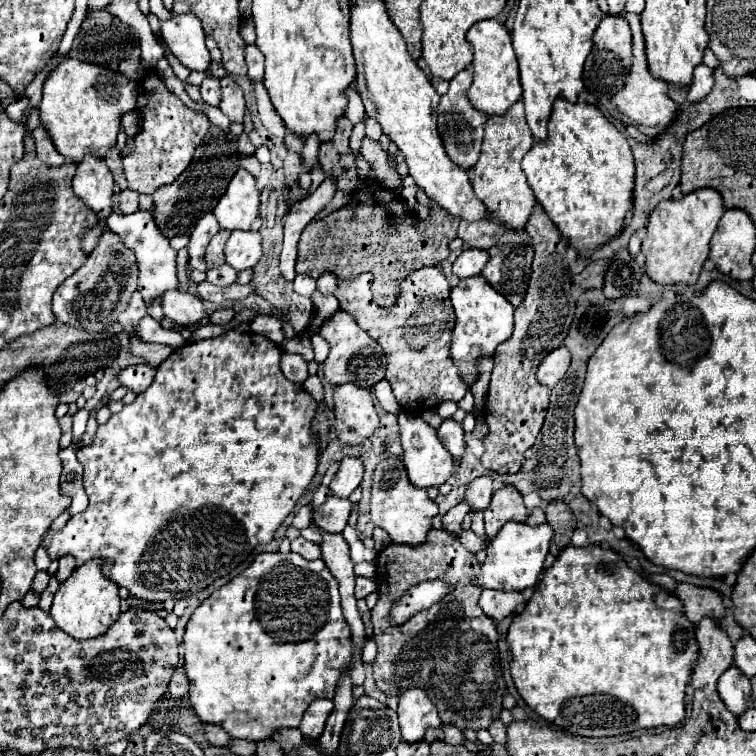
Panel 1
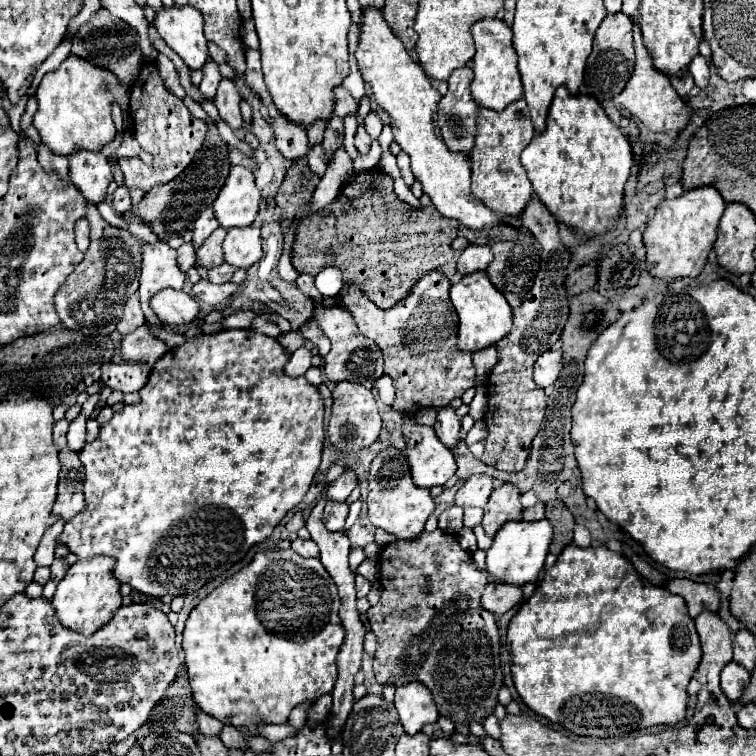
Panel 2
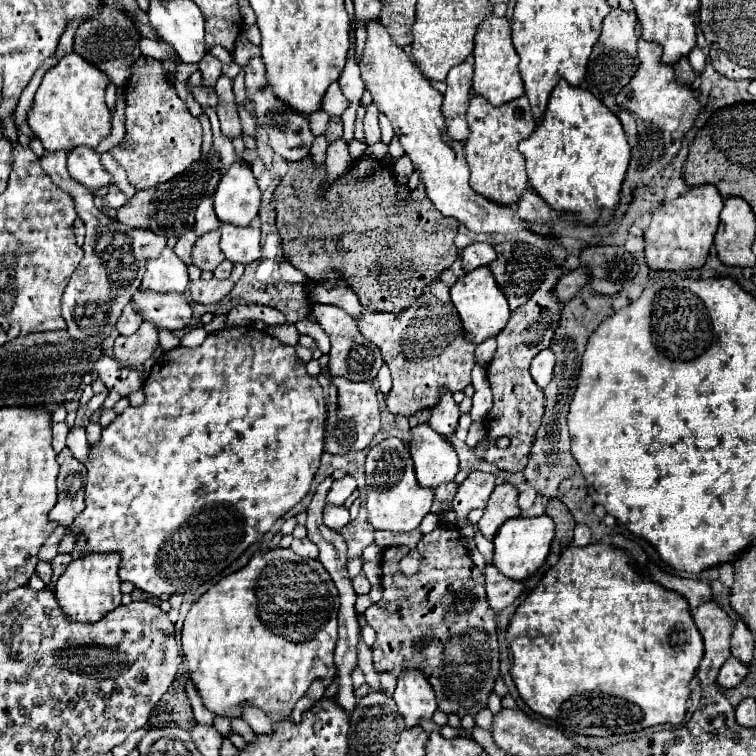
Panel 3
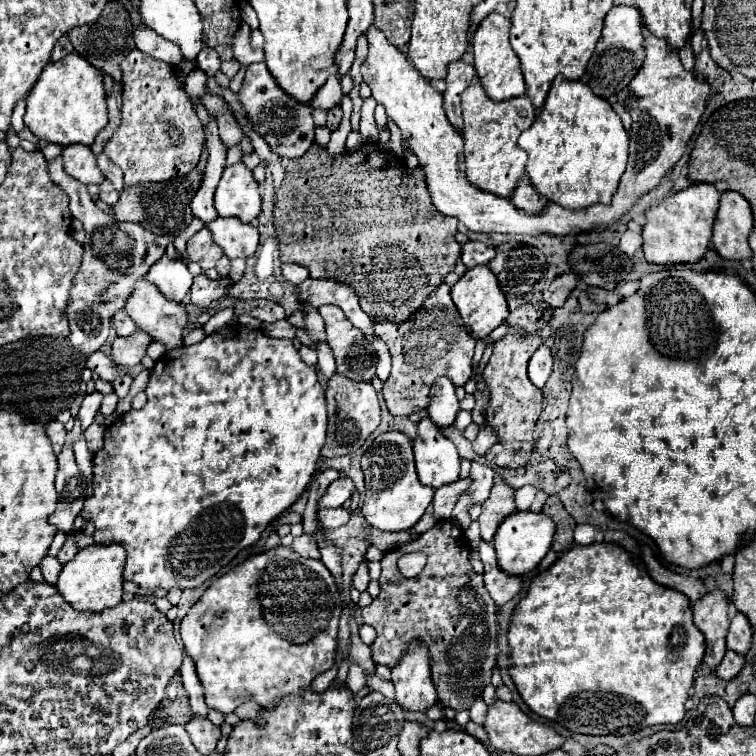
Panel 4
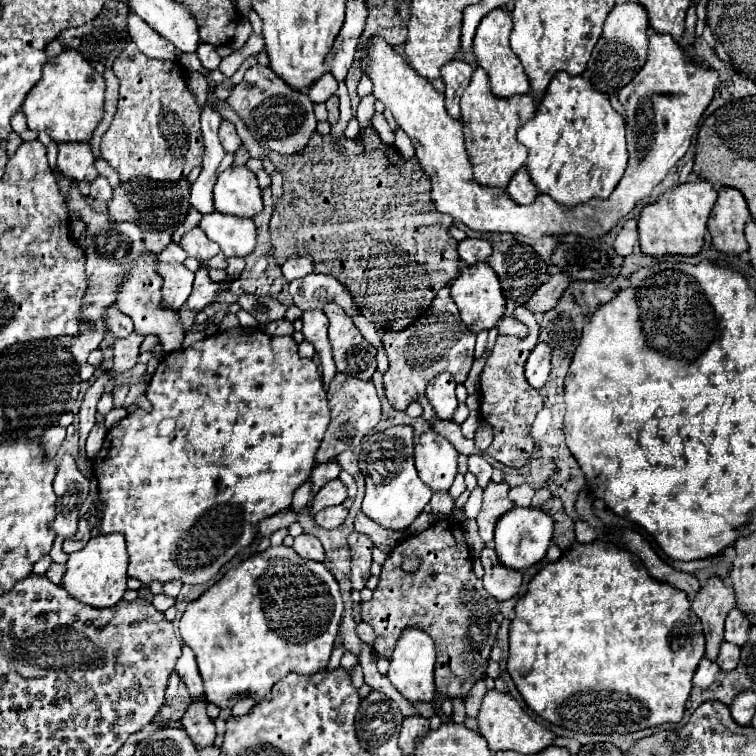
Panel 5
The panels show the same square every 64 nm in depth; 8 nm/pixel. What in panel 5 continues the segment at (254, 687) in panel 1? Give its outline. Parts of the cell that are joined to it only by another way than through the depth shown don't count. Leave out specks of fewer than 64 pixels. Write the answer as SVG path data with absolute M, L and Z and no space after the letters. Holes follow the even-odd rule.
M270 546L266 552L244 560L238 568L228 570L200 598L188 602L180 618L180 634L184 644L196 654L206 700L220 708L232 708L238 696L252 694L254 700L270 698L270 688L288 672L310 676L326 668L342 612L338 582L322 562L304 560L288 546Z

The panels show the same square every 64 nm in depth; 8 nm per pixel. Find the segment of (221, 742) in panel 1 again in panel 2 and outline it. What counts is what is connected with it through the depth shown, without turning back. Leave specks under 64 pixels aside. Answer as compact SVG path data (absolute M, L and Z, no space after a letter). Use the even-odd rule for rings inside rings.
M200 708L196 710L196 718L198 718L198 726L200 726L200 732L202 734L220 734L222 730L222 724L214 718L214 716L208 716L206 712L200 712Z

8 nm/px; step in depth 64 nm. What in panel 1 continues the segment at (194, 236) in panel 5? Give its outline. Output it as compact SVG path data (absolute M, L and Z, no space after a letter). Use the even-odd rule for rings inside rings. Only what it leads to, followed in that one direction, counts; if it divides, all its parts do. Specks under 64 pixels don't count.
M220 230L220 232L216 232L216 236L212 236L212 240L206 248L206 254L204 254L208 268L218 268L224 264L224 244L226 244L228 236L230 236L228 230Z

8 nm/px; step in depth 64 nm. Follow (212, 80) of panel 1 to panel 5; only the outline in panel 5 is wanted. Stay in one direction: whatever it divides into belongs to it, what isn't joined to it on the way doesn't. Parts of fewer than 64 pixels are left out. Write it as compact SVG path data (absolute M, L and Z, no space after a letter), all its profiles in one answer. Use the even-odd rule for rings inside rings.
M200 42L200 48L196 50L196 54L198 54L198 58L200 58L200 62L202 62L202 66L206 70L216 70L218 64L220 64L220 60L222 60L218 56L218 52L216 52L216 46L204 44L204 42Z

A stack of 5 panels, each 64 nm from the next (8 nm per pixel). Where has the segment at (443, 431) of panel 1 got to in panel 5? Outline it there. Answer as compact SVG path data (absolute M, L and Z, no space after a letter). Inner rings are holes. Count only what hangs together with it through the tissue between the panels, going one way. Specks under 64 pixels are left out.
M448 372L436 376L436 380L432 380L432 384L428 384L426 388L426 396L434 408L434 414L442 420L450 420L454 410L458 408L454 388L456 388L456 380L452 380Z

